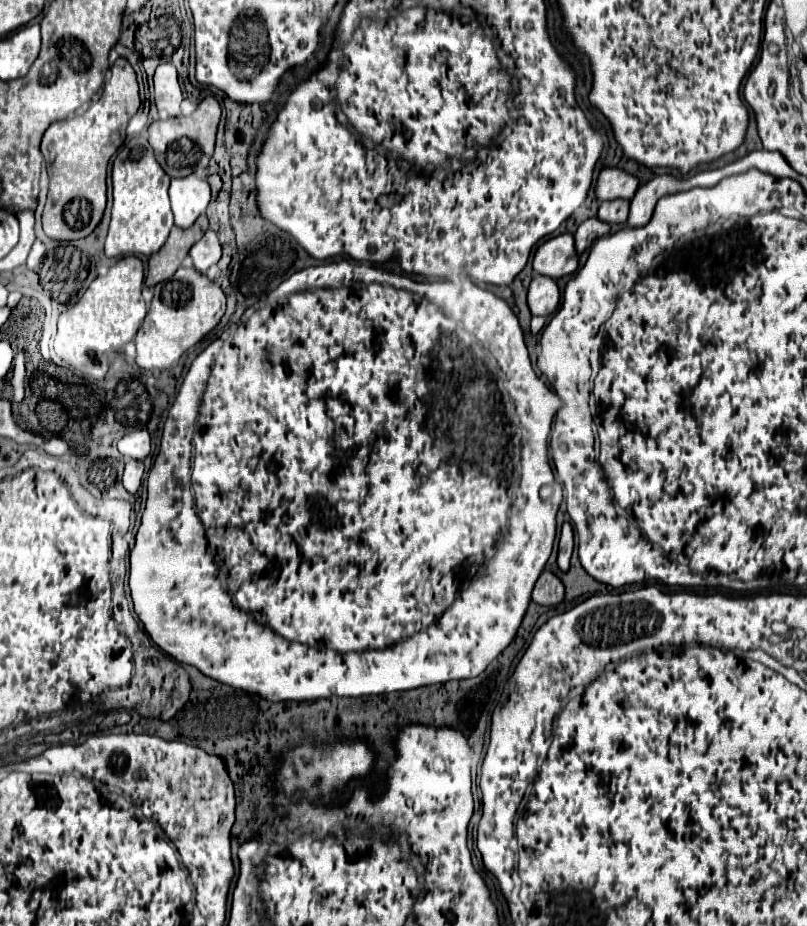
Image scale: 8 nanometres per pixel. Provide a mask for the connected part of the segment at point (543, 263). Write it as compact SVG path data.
M569 233L547 239L533 257L535 273L553 279L573 275L577 267L579 267L579 255L575 251L575 239Z

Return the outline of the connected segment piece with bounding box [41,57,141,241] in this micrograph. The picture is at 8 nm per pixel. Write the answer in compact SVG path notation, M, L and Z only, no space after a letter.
M119 57L101 97L79 117L51 123L43 133L41 153L49 173L49 195L43 211L43 231L57 241L87 237L101 221L105 209L105 175L111 155L125 141L125 127L141 105L137 77L131 63Z

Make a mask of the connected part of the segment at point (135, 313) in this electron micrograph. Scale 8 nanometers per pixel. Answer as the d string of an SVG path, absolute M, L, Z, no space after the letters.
M137 257L119 259L103 277L97 277L85 295L59 317L59 331L53 339L53 351L73 369L93 379L103 379L109 369L109 355L129 343L141 327L147 305L141 297L143 263Z

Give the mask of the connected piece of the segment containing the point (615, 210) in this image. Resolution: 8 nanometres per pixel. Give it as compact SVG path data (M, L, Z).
M613 199L603 201L597 217L609 225L623 225L629 217L629 199Z

